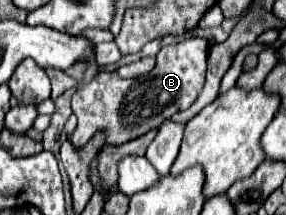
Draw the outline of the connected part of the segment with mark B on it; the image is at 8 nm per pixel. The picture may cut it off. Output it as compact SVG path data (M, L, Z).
M189 37L177 45L165 45L159 55L157 55L157 65L151 73L139 75L135 79L121 79L117 73L109 71L99 71L89 83L79 87L73 97L71 97L71 109L77 115L77 127L75 131L67 137L75 149L85 147L97 131L105 133L105 145L123 145L131 139L137 139L145 135L147 131L159 127L165 119L175 115L177 111L183 111L193 105L197 99L199 91L203 89L203 79L205 79L205 69L207 69L207 53L209 53L209 43L203 37Z

